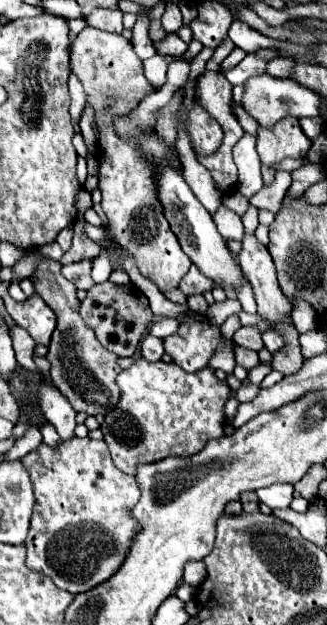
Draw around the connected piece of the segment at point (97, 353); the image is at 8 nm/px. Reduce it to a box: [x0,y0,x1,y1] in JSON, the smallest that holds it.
[20,245,122,415]

